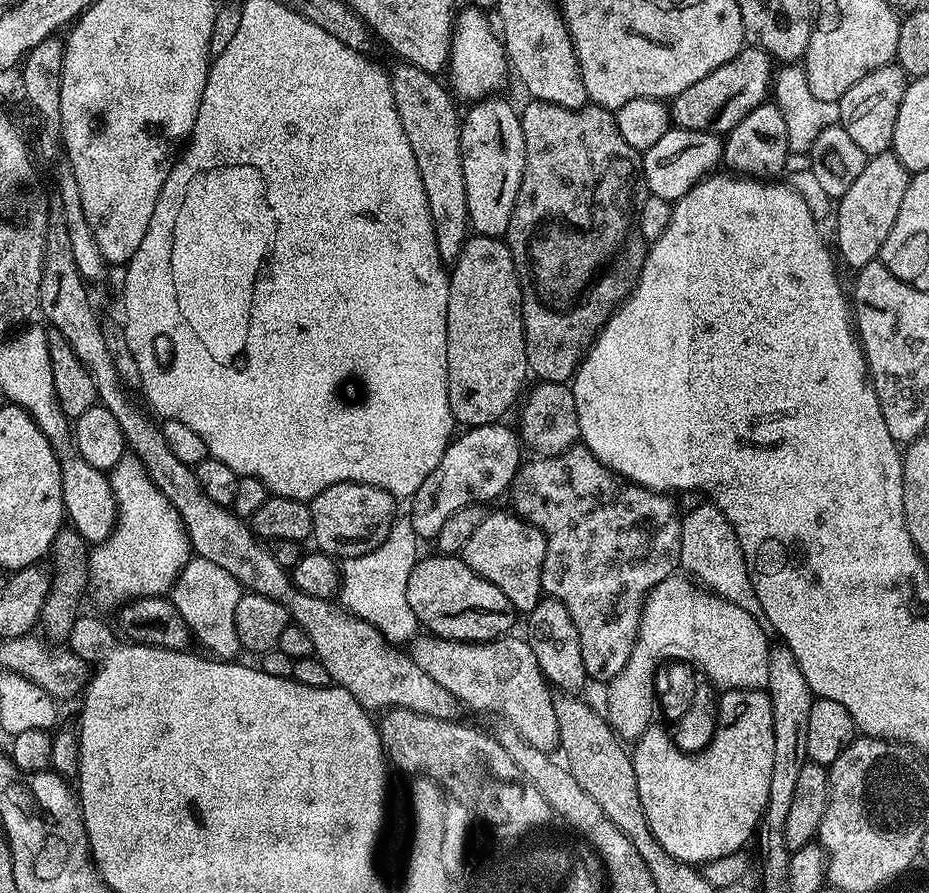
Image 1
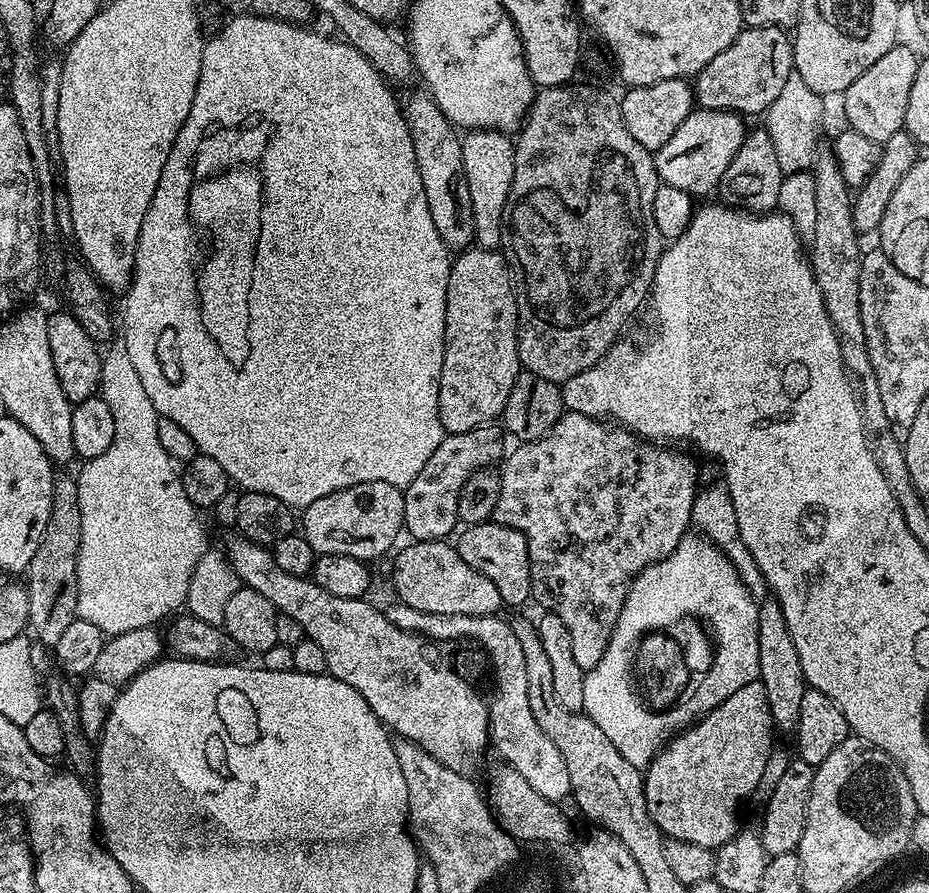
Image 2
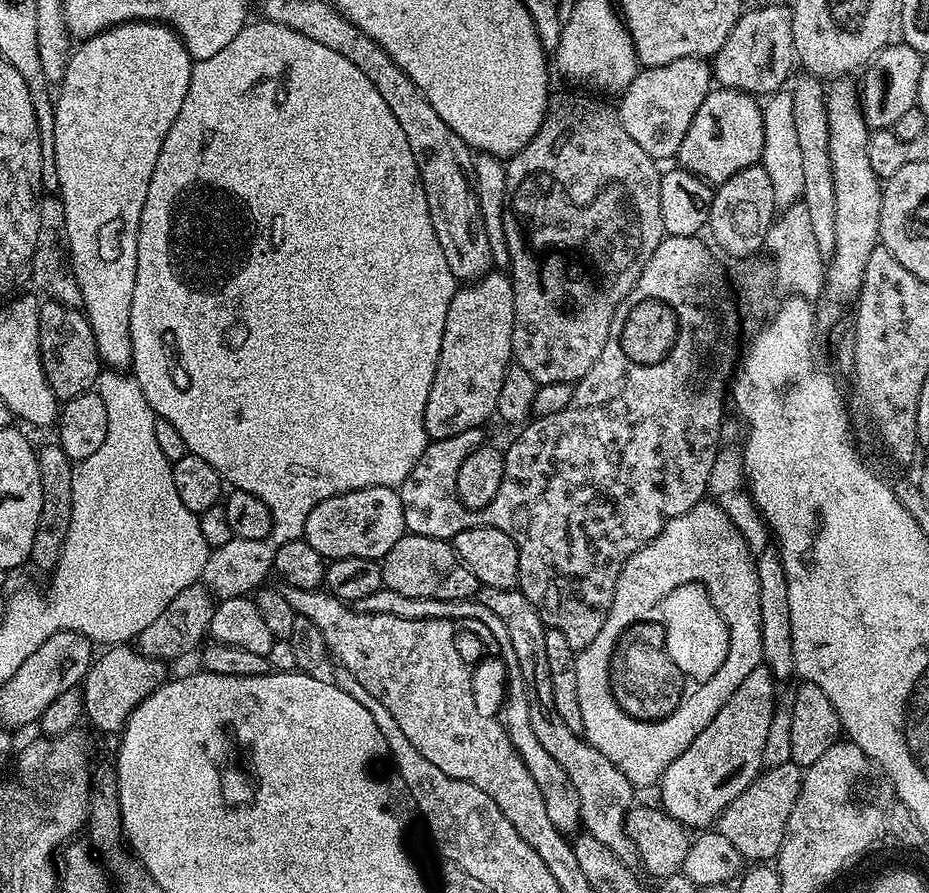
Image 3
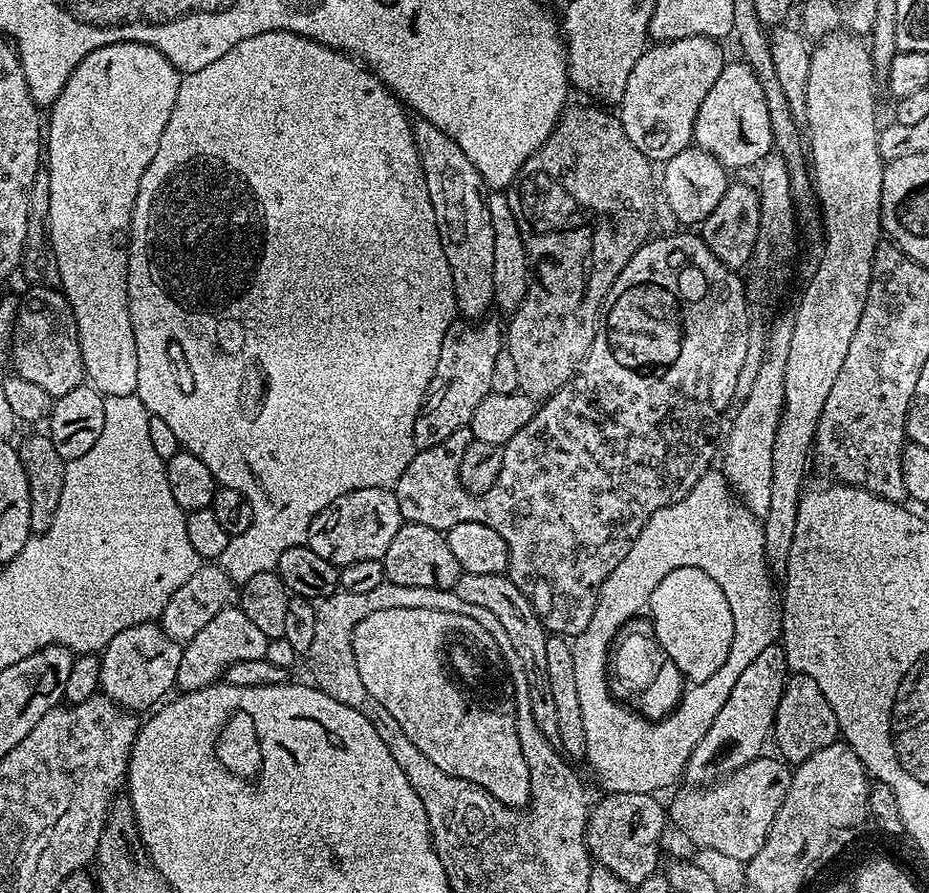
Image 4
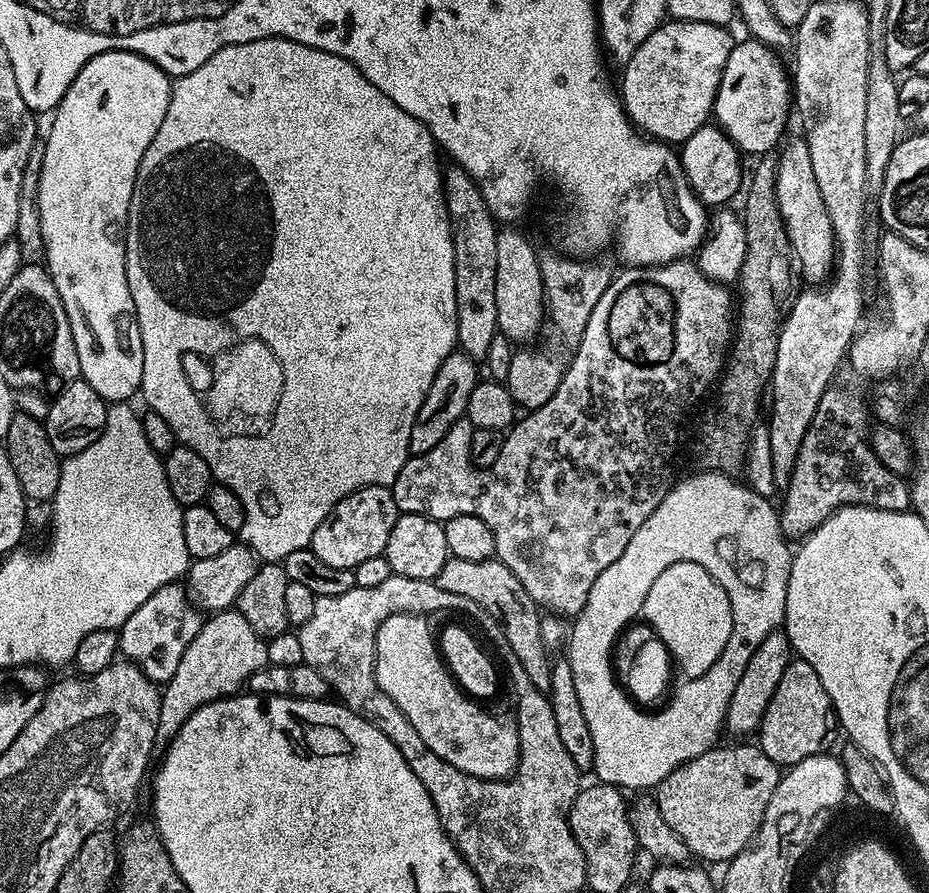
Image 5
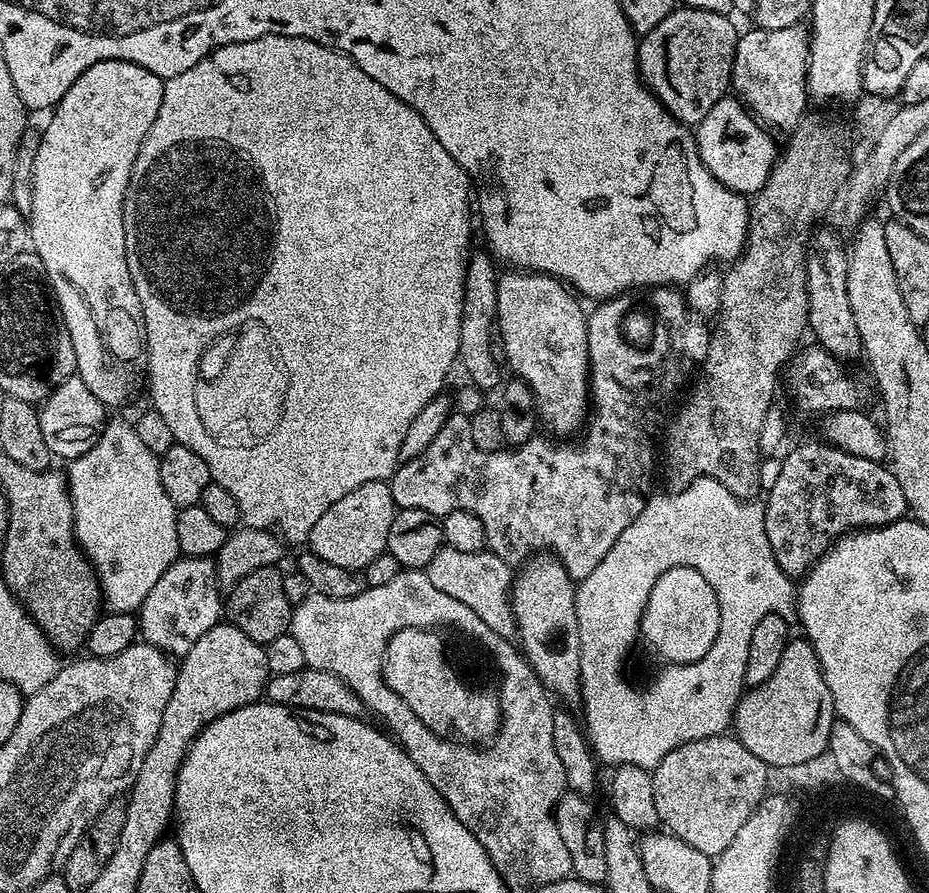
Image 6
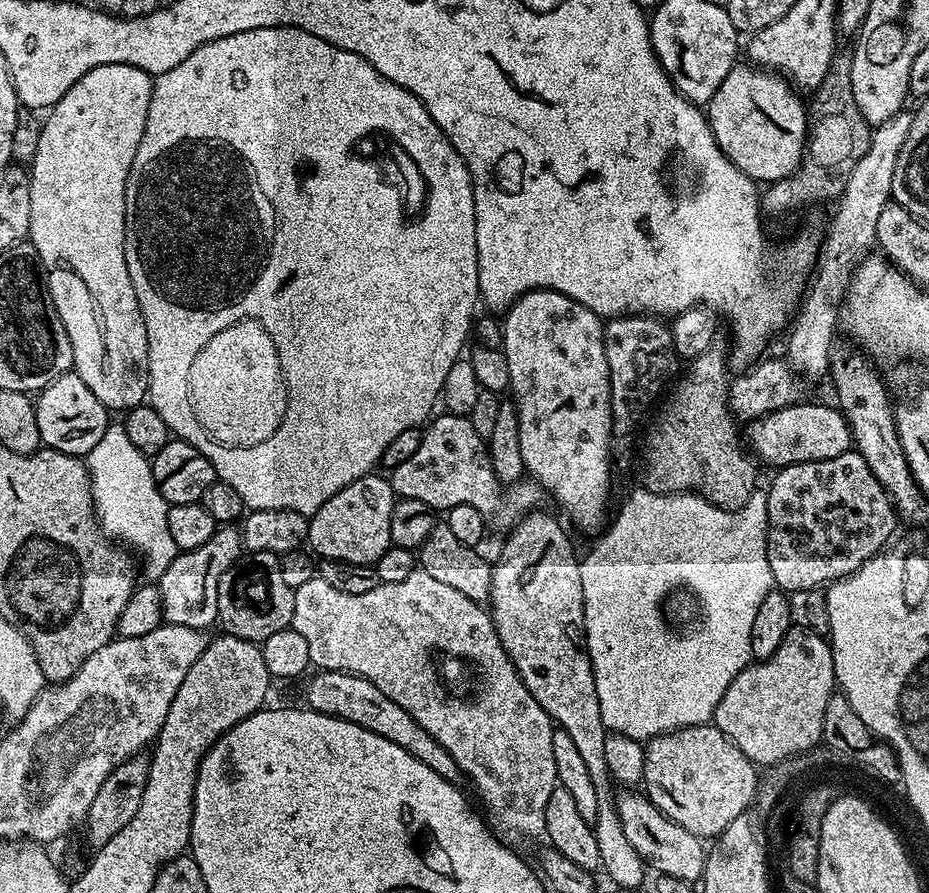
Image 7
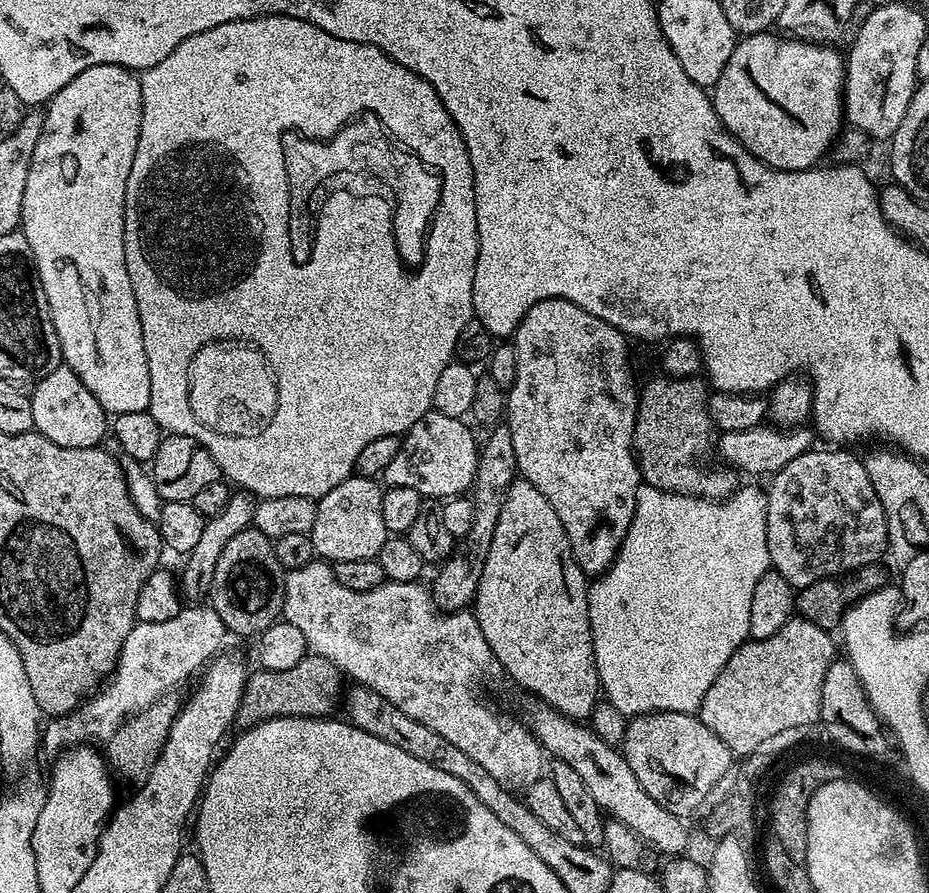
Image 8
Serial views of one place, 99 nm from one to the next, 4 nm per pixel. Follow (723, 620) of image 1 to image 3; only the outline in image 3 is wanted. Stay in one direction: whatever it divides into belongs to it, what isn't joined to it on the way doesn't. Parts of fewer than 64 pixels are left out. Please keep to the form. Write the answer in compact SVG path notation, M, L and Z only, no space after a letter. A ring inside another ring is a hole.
M701 502L686 510L678 518L669 520L663 530L653 538L650 544L642 546L622 566L622 574L618 574L618 586L614 586L614 602L608 611L606 622L602 622L602 630L594 637L594 642L586 646L581 652L576 653L576 665L578 666L578 707L582 710L583 737L594 750L606 754L610 762L626 776L632 783L633 789L648 788L659 785L662 774L682 750L714 722L714 714L726 706L730 694L742 686L742 681L750 670L761 667L764 655L762 654L762 613L758 611L758 574L756 573L756 561L754 553L748 549L748 544L742 538L742 534L726 518L726 514L716 504ZM686 583L698 583L709 592L714 606L721 612L729 627L729 649L726 660L718 667L718 672L709 681L697 683L691 691L681 700L680 705L666 717L665 720L635 720L630 714L618 706L618 702L612 693L610 686L610 662L616 649L618 638L637 620L645 619L652 607L654 609L661 603L668 592Z

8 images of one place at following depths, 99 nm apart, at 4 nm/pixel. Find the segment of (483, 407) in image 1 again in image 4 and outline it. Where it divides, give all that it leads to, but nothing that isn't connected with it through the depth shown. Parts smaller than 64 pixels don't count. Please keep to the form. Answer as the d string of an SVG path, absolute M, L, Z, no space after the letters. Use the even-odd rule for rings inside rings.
M484 318L479 322L453 322L449 326L446 338L442 338L442 354L438 354L434 378L414 422L417 449L438 446L438 442L450 438L454 430L462 430L471 425L478 402L493 392L494 362L498 362L501 350L502 328L492 318Z

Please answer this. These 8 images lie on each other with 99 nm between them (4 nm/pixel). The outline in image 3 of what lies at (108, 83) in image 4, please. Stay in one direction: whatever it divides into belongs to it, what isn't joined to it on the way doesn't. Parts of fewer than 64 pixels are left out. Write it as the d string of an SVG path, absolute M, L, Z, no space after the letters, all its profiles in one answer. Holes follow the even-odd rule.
M131 20L129 24L115 24L113 28L99 32L97 36L87 37L81 44L84 45L80 49L77 47L71 53L65 76L59 82L58 91L54 96L56 106L54 114L55 151L51 159L56 163L56 180L60 183L58 197L65 206L66 253L73 276L81 291L82 311L94 330L94 342L98 346L101 361L109 369L124 370L132 363L130 302L134 298L134 278L138 266L138 226L142 218L142 206L146 202L146 190L150 190L150 174L154 174L154 162L158 162L162 142L166 142L166 134L170 134L170 126L174 122L174 118L178 118L178 110L182 110L182 98L186 98L186 90L190 90L190 74L194 61L176 32L172 31L167 24L150 20Z

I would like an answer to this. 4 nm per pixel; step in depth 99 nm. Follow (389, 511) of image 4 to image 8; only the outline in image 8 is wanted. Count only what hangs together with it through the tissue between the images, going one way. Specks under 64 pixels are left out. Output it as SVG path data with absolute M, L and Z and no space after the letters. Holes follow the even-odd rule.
M353 474L330 494L316 501L314 526L311 530L312 545L317 557L325 562L355 562L357 558L375 560L382 546L390 539L386 522L382 522L381 485L373 477Z

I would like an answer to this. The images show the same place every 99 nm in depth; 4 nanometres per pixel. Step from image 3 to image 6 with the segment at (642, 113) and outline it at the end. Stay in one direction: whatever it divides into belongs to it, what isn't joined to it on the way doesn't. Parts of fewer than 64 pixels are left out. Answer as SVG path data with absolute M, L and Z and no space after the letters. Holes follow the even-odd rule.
M677 6L639 41L638 63L641 80L659 100L661 106L682 124L689 126L700 124L702 118L710 114L714 102L725 99L729 91L738 31L736 32L735 26L728 19L729 17L723 12Z

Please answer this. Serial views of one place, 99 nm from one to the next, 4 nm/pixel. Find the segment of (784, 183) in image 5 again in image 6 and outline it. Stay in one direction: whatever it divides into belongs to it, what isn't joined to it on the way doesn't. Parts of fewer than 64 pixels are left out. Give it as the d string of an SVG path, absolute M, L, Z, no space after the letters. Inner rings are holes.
M817 231L806 257L808 323L811 331L816 331L815 343L837 358L861 351L858 326L854 326L854 314L850 310L850 298L846 294L847 277L848 252L840 249L839 242L830 233Z

